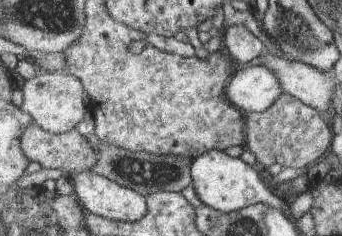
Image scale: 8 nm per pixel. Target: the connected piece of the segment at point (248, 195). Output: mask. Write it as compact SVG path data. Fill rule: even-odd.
M224 150L207 151L192 163L193 189L201 201L209 207L219 212L231 213L265 203L269 208L281 209L285 215L290 216L290 204L285 199L281 200L273 195L262 177L263 172L259 166L251 166L243 159L231 157Z

